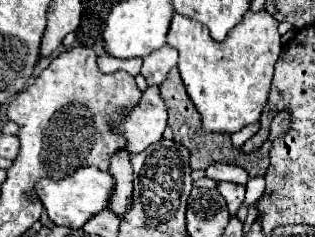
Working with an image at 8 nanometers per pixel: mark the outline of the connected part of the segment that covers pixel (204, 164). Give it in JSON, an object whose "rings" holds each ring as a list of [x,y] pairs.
{"rings":[[[172,68],[168,72],[168,78],[164,80],[164,84],[160,86],[160,96],[162,100],[166,102],[166,108],[168,108],[168,126],[174,130],[174,140],[182,146],[186,146],[190,150],[190,166],[196,170],[206,170],[212,162],[226,162],[226,164],[234,164],[234,166],[240,166],[248,172],[250,178],[254,176],[264,176],[264,172],[268,170],[268,164],[270,164],[270,144],[272,140],[264,142],[262,148],[254,154],[242,154],[238,148],[232,146],[230,142],[230,136],[228,134],[212,134],[212,132],[206,132],[202,130],[202,122],[200,122],[200,114],[198,110],[194,108],[192,100],[188,98],[186,94],[186,88],[180,80],[180,74],[176,68]]]}

